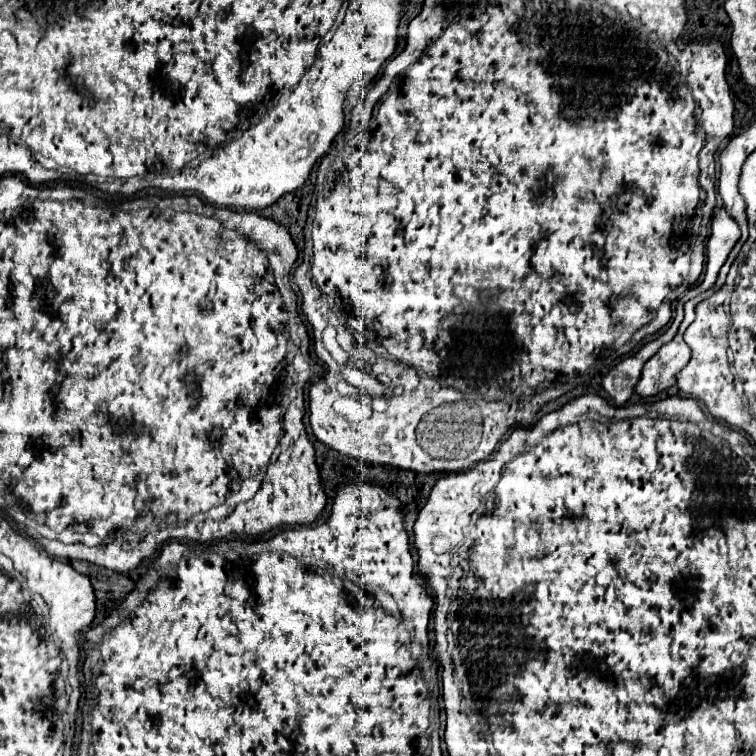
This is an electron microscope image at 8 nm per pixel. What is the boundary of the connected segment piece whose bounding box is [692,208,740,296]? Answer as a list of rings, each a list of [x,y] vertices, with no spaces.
[[[722,208],[714,214],[712,220],[712,232],[710,232],[710,244],[708,244],[708,260],[706,260],[706,268],[704,268],[704,276],[700,280],[700,284],[692,290],[692,294],[700,294],[704,290],[708,290],[710,286],[714,286],[718,270],[722,268],[722,264],[726,262],[730,250],[734,248],[734,244],[740,238],[740,228],[736,224],[736,220],[732,220],[732,216]]]

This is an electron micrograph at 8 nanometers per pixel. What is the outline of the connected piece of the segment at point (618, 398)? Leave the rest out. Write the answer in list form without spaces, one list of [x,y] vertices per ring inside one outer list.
[[[678,306],[678,316],[670,322],[670,328],[658,336],[656,340],[650,340],[646,342],[638,352],[622,358],[612,370],[608,370],[608,374],[604,376],[602,380],[602,388],[606,390],[606,394],[614,400],[616,406],[622,406],[630,400],[630,396],[634,394],[634,386],[638,384],[640,380],[640,372],[642,372],[642,366],[646,364],[646,360],[650,356],[654,356],[654,352],[666,344],[668,340],[672,340],[672,336],[676,334],[678,326],[682,322],[682,308]]]

